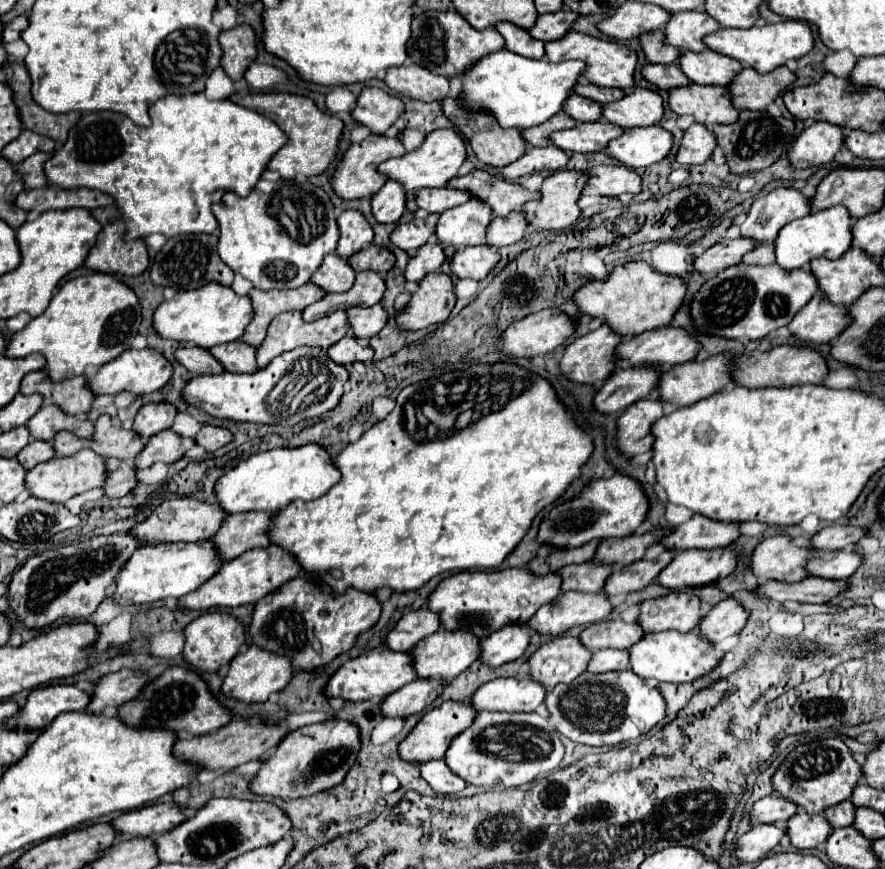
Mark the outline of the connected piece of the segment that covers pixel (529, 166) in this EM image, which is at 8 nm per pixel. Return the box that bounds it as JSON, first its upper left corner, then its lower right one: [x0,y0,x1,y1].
[501,145,569,179]

